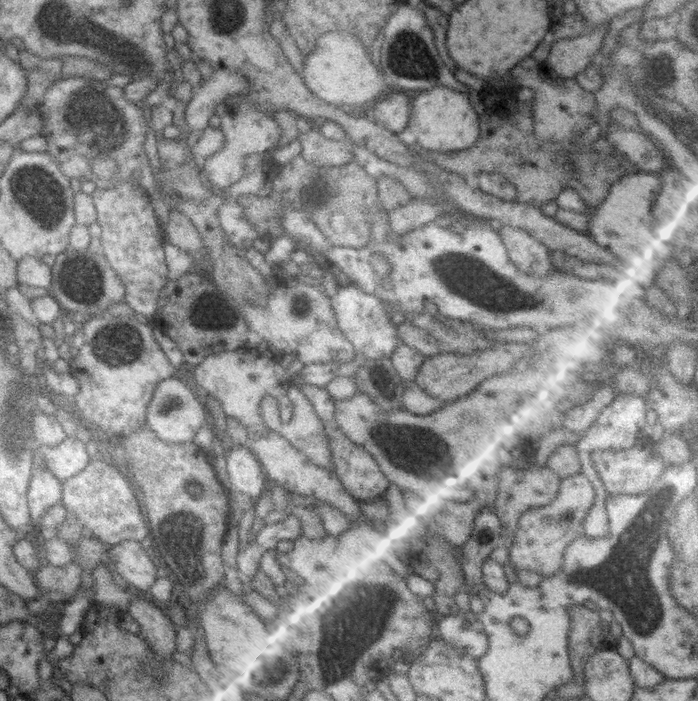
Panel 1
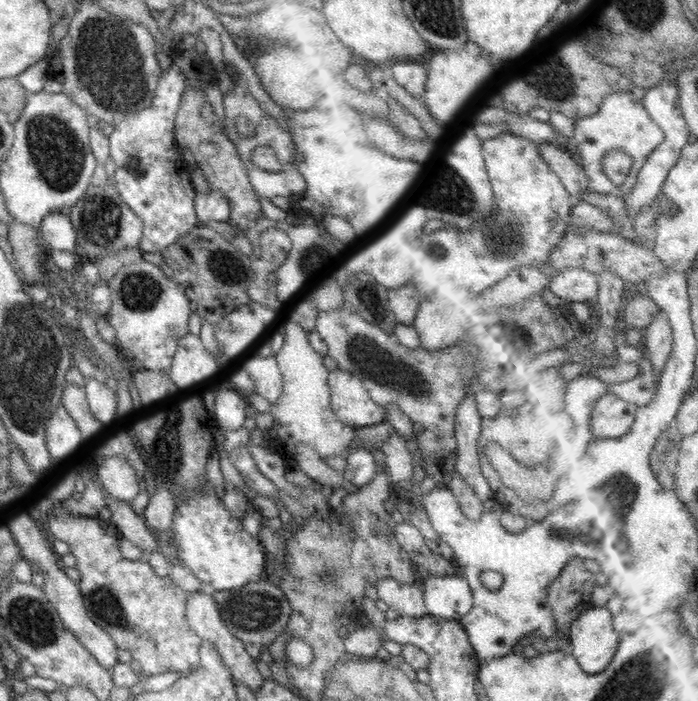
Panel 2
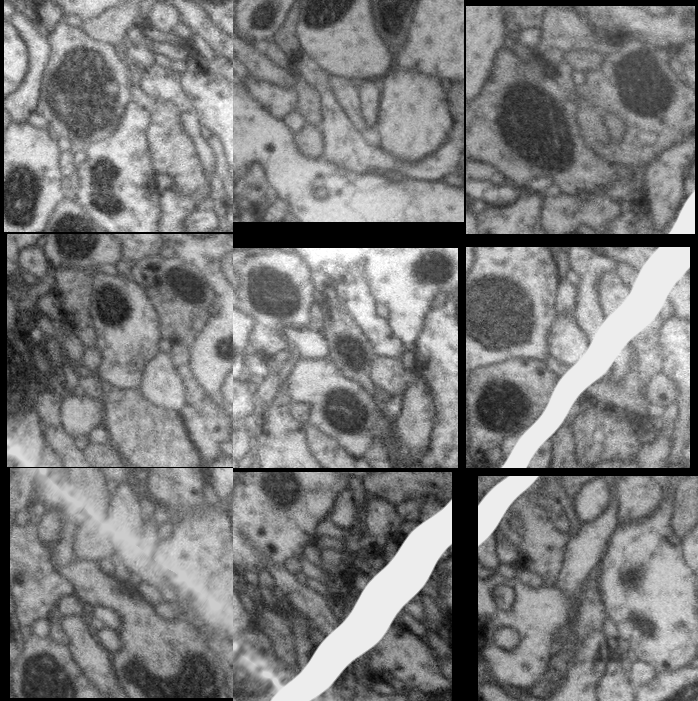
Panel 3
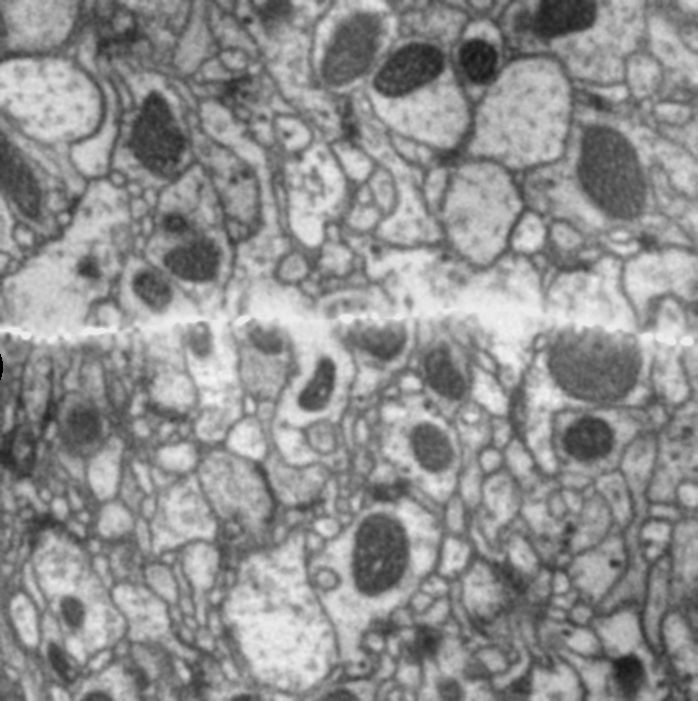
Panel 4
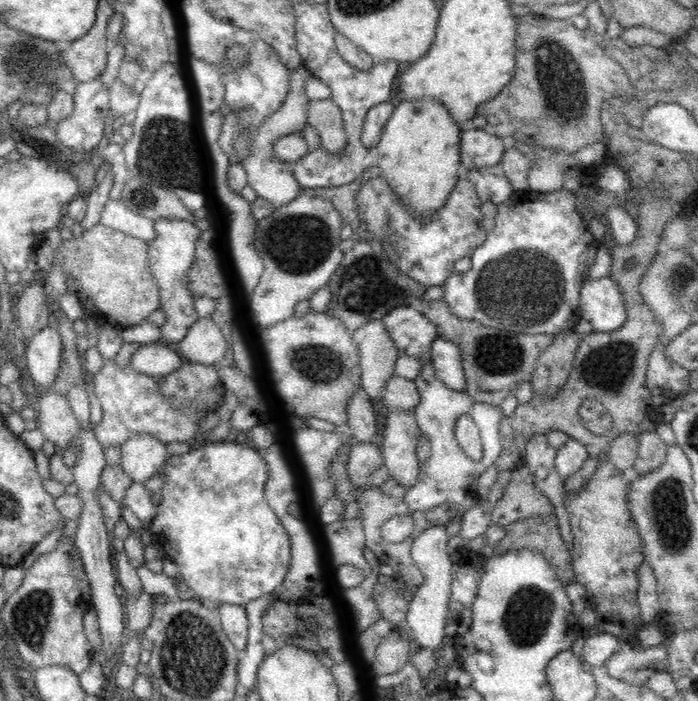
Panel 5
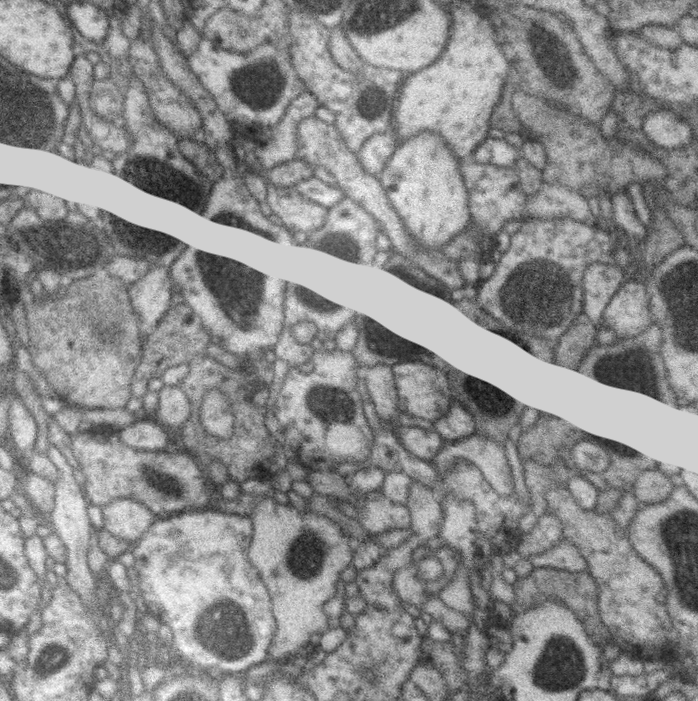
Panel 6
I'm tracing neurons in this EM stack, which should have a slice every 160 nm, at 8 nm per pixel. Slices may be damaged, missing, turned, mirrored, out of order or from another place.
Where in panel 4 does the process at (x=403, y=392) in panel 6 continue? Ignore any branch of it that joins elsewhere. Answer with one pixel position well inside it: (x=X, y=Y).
(x=485, y=389)

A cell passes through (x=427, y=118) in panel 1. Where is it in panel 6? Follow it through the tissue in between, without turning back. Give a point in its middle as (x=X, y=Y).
(x=422, y=182)

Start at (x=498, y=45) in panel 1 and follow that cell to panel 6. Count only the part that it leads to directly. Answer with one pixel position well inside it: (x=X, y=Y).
(x=452, y=99)

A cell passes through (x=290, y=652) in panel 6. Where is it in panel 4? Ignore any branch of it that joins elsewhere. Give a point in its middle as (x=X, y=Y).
(x=393, y=545)

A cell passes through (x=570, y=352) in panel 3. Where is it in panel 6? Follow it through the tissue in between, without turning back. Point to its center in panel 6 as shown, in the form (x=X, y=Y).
(x=628, y=313)

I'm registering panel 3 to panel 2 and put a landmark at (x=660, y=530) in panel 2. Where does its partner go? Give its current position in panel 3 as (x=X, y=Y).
(x=684, y=598)

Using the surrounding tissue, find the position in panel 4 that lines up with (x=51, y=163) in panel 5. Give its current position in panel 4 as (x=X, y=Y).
(x=77, y=258)

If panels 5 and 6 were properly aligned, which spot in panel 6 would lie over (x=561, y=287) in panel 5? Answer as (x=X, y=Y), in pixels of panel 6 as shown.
(x=574, y=295)

